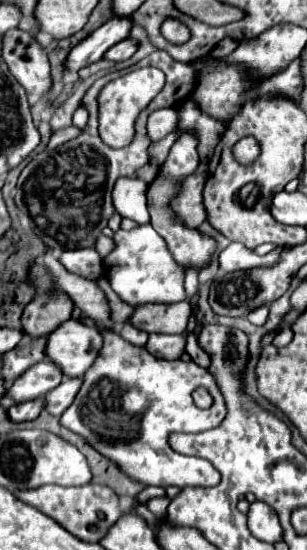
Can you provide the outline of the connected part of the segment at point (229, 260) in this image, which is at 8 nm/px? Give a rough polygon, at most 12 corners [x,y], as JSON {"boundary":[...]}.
{"boundary":[[238,242],[220,252],[222,272],[274,266],[282,248],[258,256]]}

